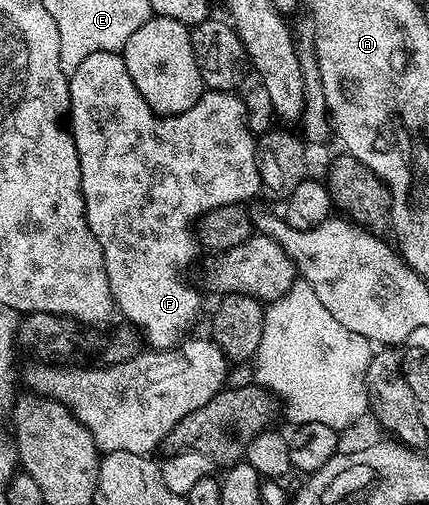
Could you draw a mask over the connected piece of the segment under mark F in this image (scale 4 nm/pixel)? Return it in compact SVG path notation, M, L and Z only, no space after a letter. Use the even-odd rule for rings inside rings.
M113 51L93 52L85 57L75 70L70 72L69 130L75 142L77 157L81 165L81 193L85 201L87 224L93 237L97 237L97 245L101 245L103 250L103 268L109 277L109 289L115 299L118 314L120 316L123 314L127 318L124 320L141 332L148 348L166 349L176 346L190 332L187 330L199 319L199 310L203 307L203 299L199 296L197 288L187 284L187 270L190 269L195 254L201 251L193 224L207 211L217 209L221 205L246 204L248 201L254 200L258 196L255 194L261 191L259 162L255 152L256 136L251 135L251 127L247 124L247 107L237 96L238 94L230 91L207 89L192 107L185 109L185 113L157 115L145 101L145 97L141 97L137 85L133 85L133 77L129 77L129 69L125 69L122 54Z

